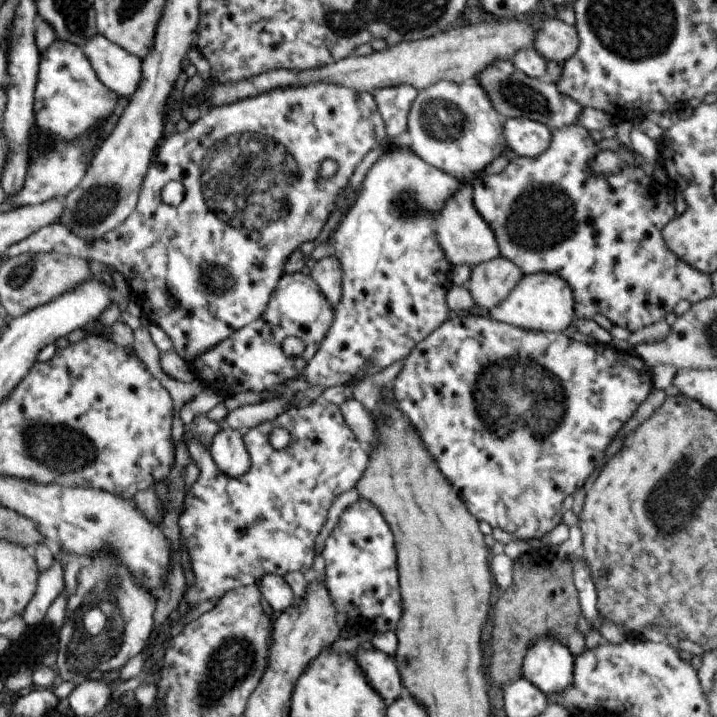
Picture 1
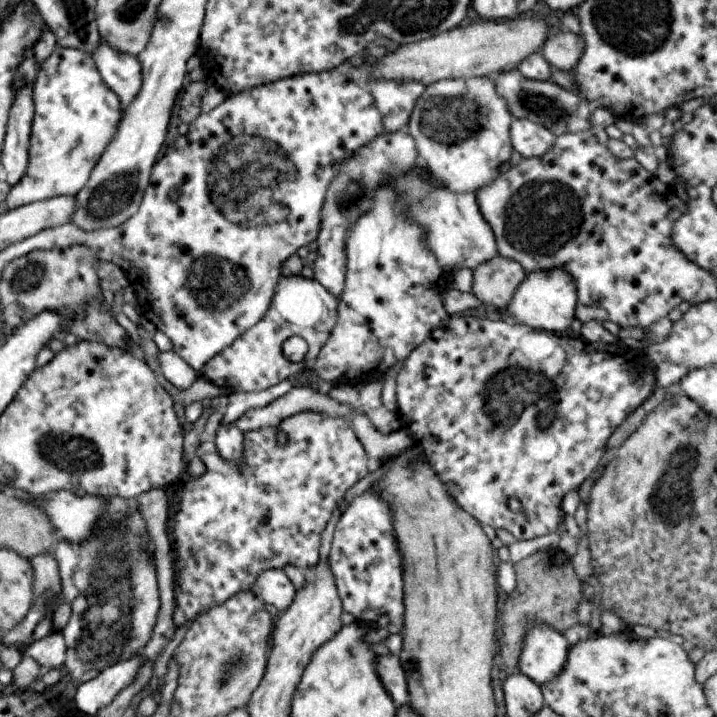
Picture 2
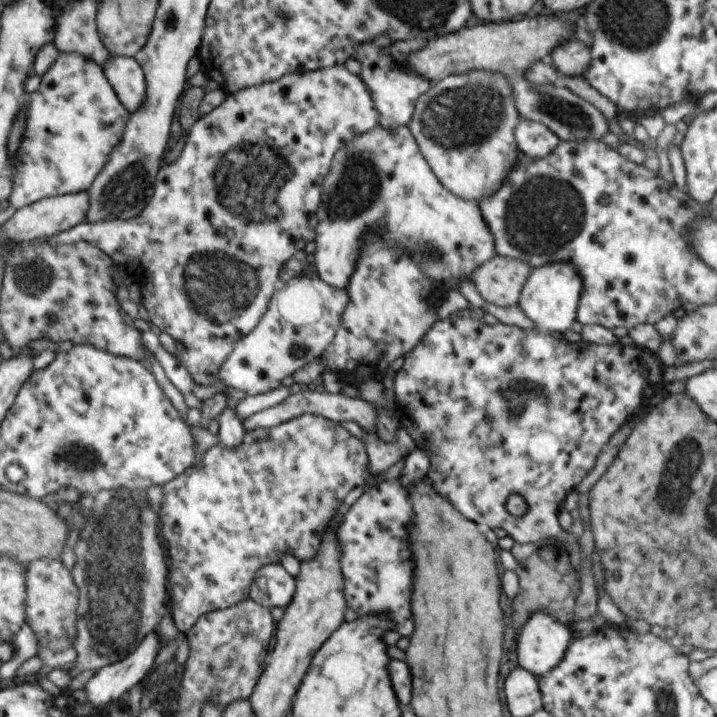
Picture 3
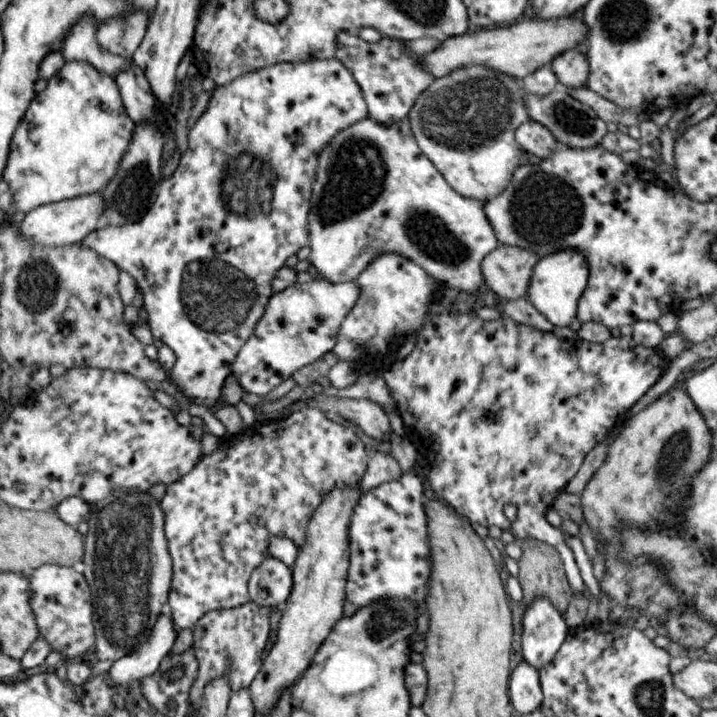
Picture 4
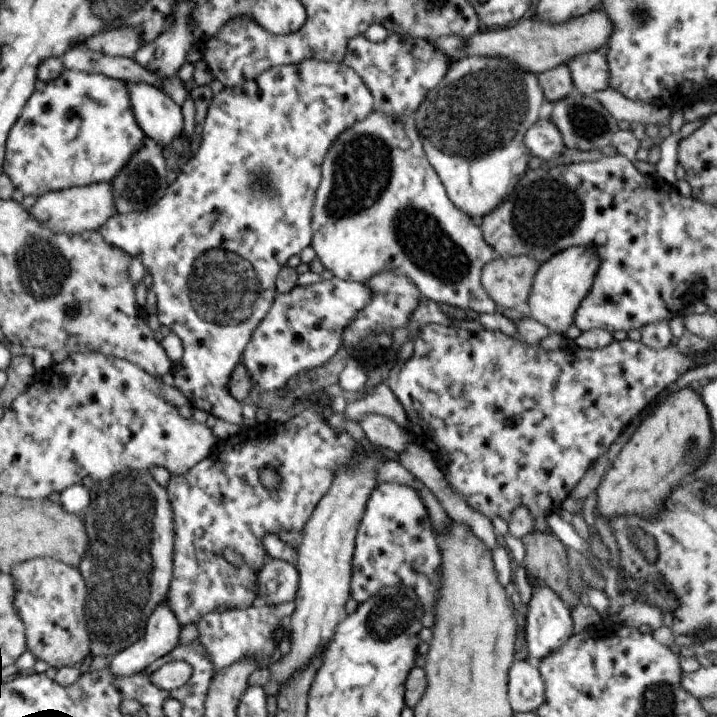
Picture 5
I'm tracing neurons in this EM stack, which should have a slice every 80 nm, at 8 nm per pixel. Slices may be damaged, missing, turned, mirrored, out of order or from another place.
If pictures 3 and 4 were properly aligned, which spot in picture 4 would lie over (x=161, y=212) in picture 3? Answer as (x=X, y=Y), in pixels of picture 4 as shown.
(x=157, y=220)

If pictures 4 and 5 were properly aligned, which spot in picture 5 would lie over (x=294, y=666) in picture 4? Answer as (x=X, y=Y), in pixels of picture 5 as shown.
(x=300, y=667)

